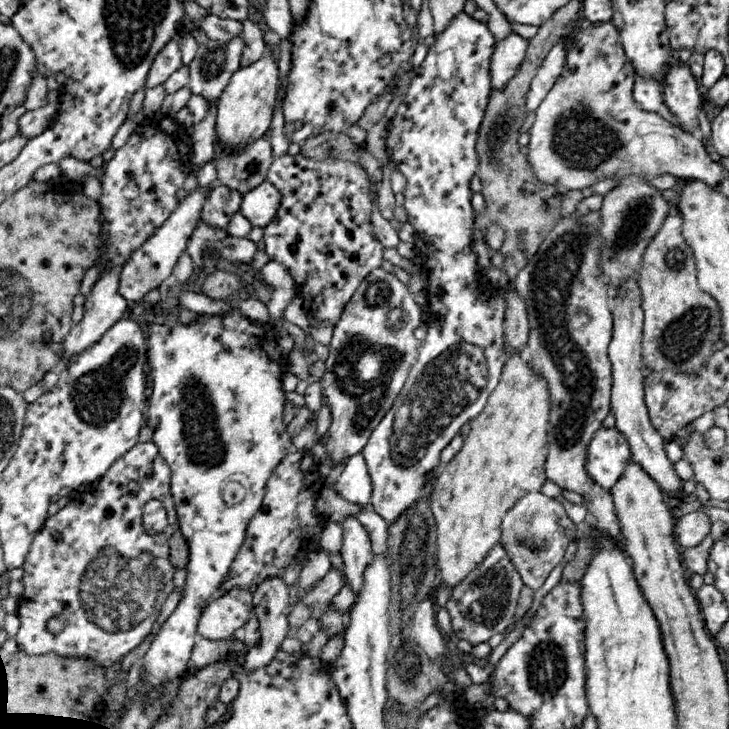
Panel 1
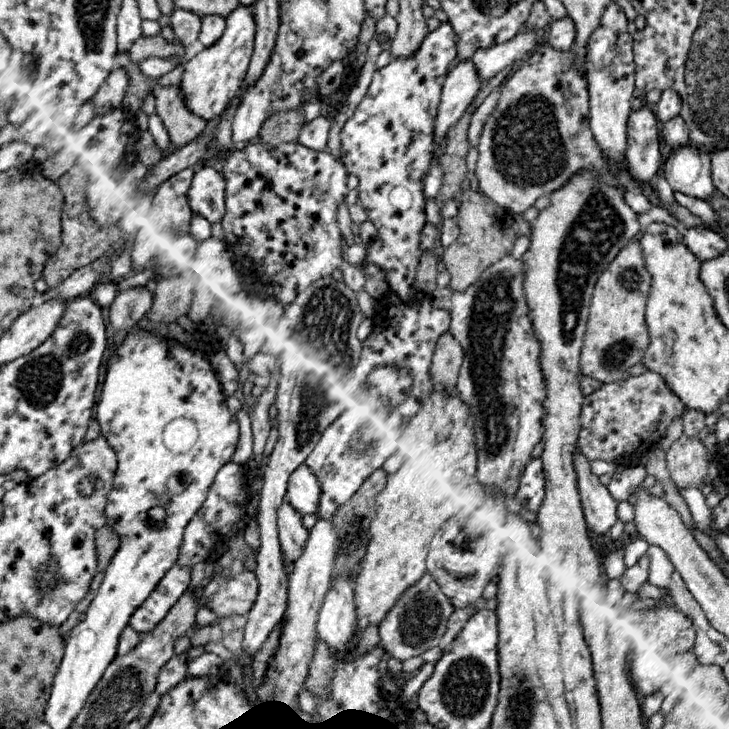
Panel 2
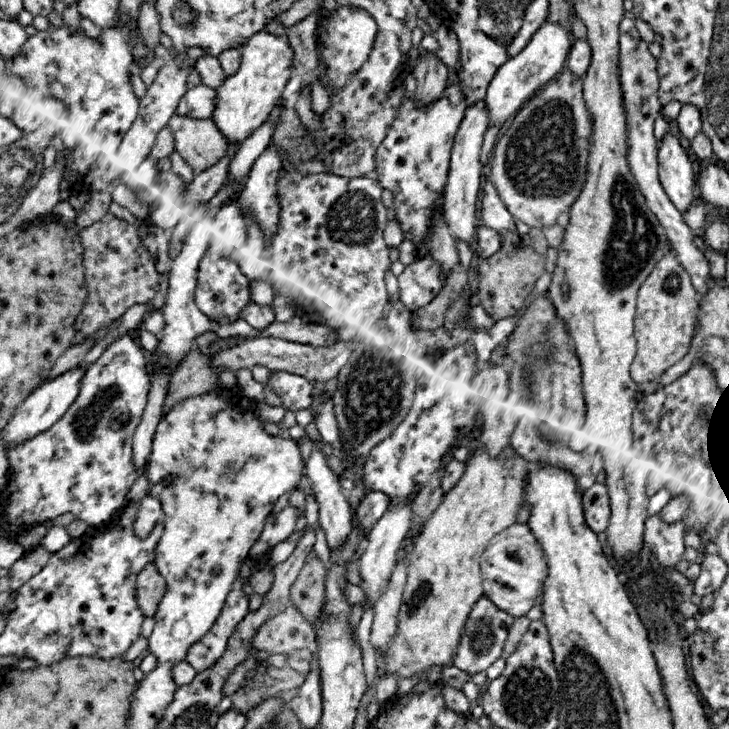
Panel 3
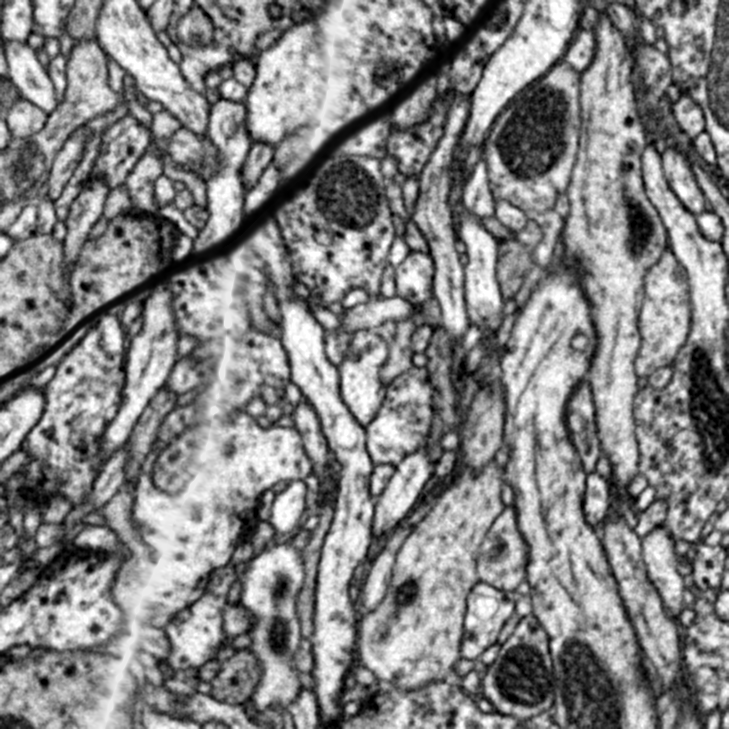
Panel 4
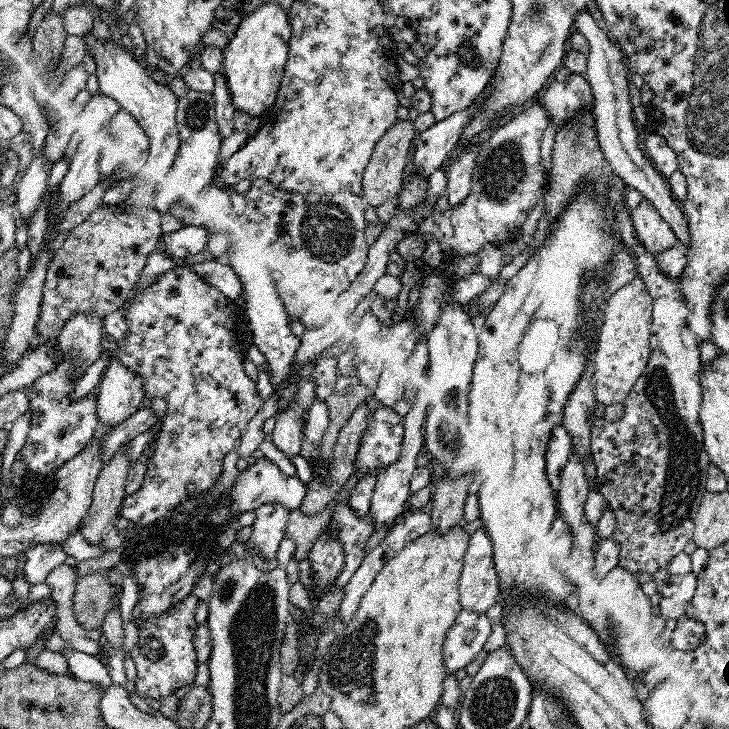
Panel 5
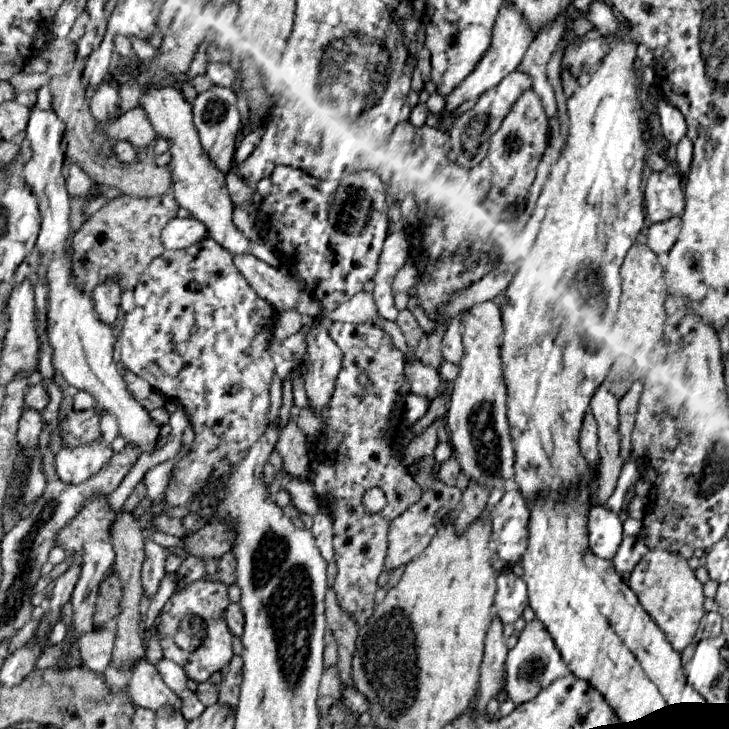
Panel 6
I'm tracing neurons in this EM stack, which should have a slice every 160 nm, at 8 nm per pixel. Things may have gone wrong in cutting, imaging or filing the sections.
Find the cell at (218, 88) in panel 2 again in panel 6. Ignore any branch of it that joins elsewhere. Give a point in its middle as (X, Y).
(268, 15)

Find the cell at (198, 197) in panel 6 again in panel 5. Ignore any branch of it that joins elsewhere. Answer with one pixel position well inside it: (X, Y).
(119, 75)

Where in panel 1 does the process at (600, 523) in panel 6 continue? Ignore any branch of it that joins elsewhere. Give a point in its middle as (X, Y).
(608, 454)

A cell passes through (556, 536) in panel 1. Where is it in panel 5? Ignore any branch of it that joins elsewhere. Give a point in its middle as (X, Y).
(478, 583)

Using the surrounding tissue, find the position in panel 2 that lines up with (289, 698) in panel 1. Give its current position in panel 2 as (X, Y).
(209, 699)

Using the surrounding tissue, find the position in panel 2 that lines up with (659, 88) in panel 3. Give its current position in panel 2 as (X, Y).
(639, 80)

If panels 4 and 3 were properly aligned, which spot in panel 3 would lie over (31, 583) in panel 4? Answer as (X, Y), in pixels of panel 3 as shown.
(44, 586)

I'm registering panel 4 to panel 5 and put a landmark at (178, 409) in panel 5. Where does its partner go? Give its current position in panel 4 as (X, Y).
(197, 388)

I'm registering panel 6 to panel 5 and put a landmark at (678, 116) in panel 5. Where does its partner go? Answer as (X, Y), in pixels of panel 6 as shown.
(683, 75)

